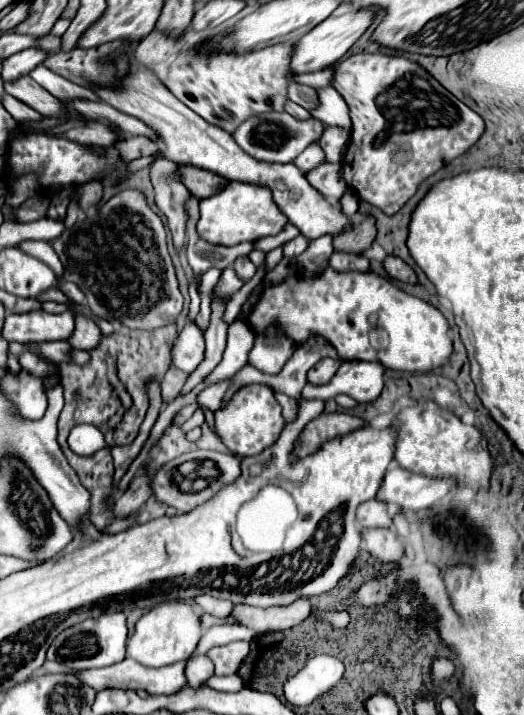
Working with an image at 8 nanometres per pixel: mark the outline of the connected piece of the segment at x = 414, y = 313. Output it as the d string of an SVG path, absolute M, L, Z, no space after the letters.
M326 268L314 280L304 280L298 272L286 282L264 290L260 304L256 304L256 312L248 318L248 324L254 332L262 332L268 326L280 326L298 344L320 332L326 340L330 340L342 360L374 360L400 372L432 372L446 366L452 354L452 338L448 336L450 326L442 312L432 304L402 292L394 282L372 272L332 272L332 268Z

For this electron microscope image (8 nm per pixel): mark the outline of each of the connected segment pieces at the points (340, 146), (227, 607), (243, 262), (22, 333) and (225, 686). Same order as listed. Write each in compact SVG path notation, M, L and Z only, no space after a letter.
M328 128L324 130L324 136L320 138L320 148L324 150L328 162L340 162L344 152L346 152L346 142L350 138L351 130L342 128Z
M200 594L194 600L202 608L202 612L212 614L216 618L226 618L232 612L232 602L228 602L228 600L220 600L220 598L214 598L208 594Z
M240 256L240 258L234 262L234 270L236 270L236 276L238 276L242 282L248 282L248 280L256 274L256 266L248 260L248 256Z
M30 310L24 314L6 312L4 320L4 338L16 342L54 342L68 340L74 332L74 316L72 312L48 314L44 310Z
M237 673L223 677L213 675L204 684L225 692L238 692L245 686L242 678Z

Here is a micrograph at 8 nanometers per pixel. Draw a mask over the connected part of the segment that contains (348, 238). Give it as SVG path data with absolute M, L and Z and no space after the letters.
M364 216L364 220L358 226L352 226L348 232L342 232L334 236L332 244L336 252L348 252L348 254L364 254L370 244L374 242L376 228L374 228L374 218Z

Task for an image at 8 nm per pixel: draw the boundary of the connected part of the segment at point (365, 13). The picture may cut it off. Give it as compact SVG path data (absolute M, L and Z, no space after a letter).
M362 8L356 12L348 12L342 16L328 16L320 26L312 28L308 34L304 34L294 48L292 54L292 70L296 74L304 74L304 72L316 72L316 70L324 70L336 62L342 60L342 56L352 48L352 44L366 32L366 28L374 22L374 10L370 8Z

